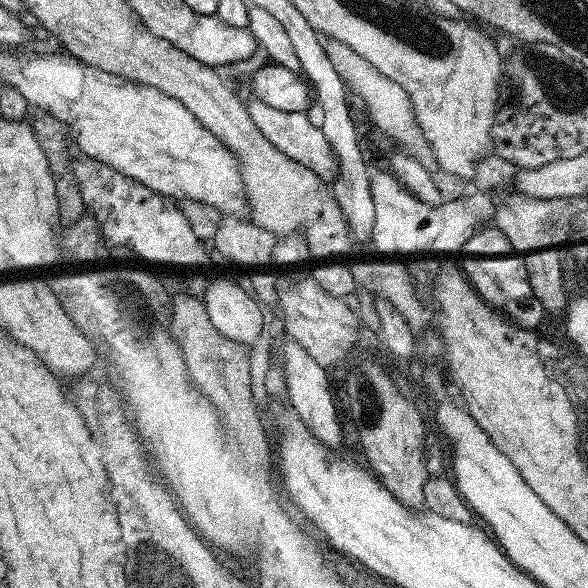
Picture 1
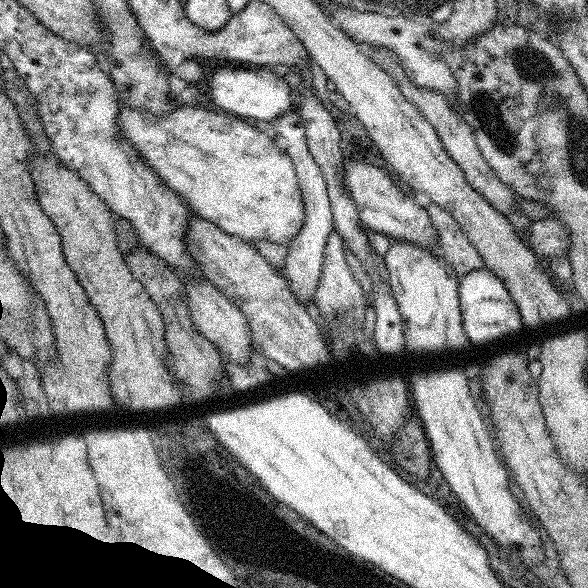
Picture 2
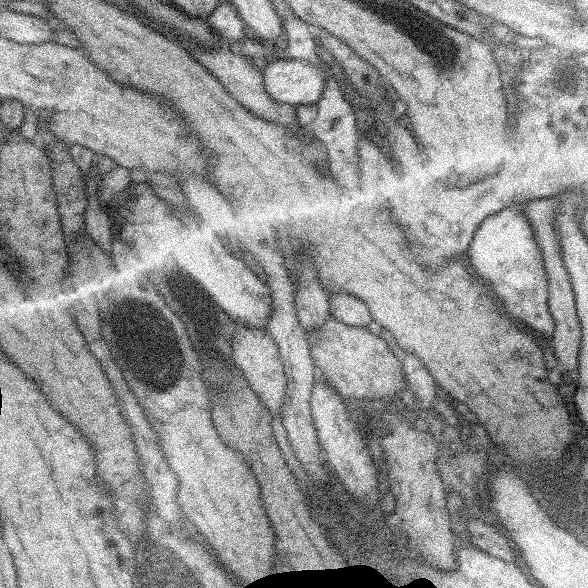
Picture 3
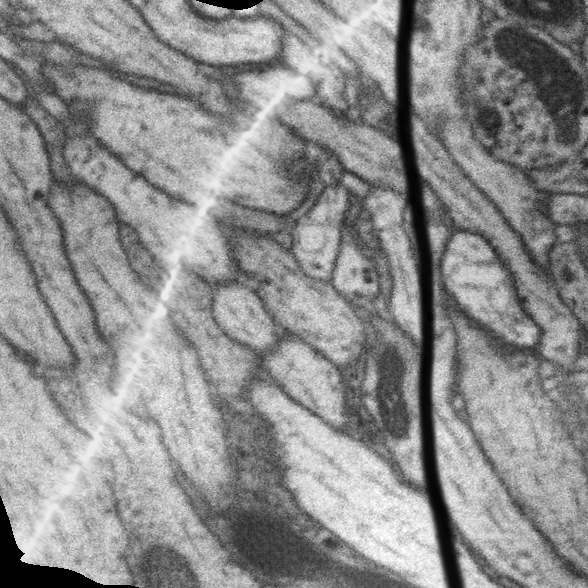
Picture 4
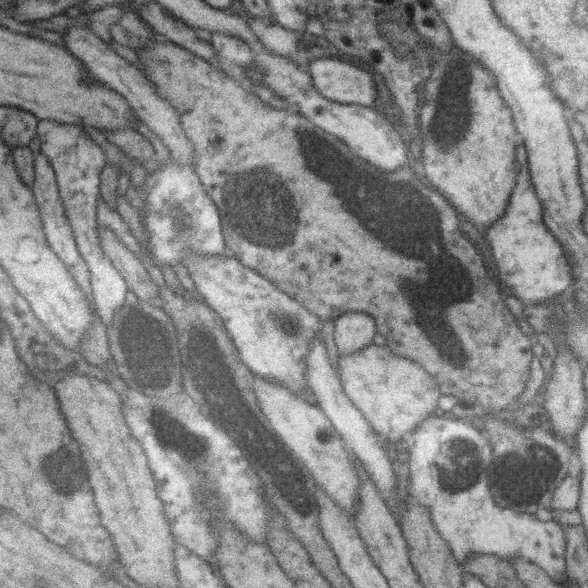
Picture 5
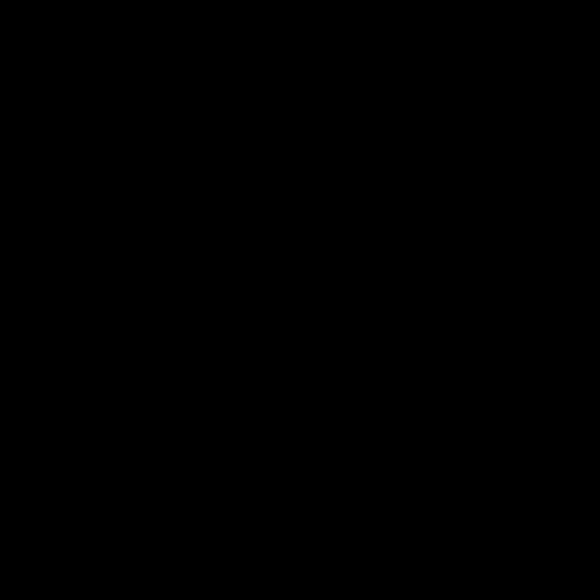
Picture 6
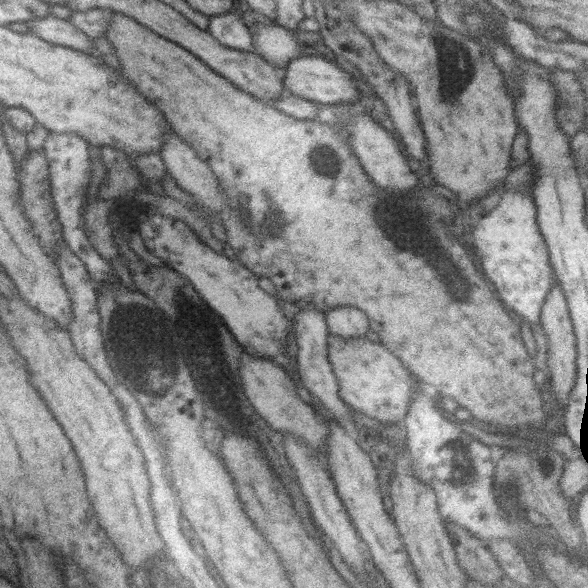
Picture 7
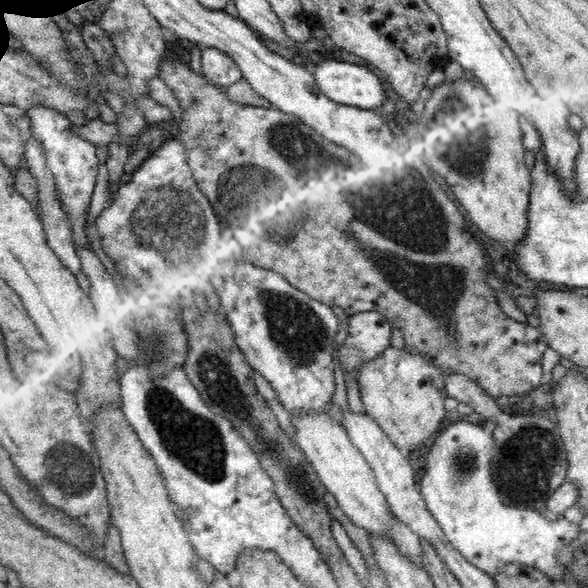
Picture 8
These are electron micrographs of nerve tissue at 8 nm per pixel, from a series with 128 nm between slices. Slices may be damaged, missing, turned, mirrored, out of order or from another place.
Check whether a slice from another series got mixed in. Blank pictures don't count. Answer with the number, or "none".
none

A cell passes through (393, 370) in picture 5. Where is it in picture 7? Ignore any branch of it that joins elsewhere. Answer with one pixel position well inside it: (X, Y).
(371, 379)

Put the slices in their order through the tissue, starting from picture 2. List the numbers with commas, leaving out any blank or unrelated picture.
2, 4, 1, 3, 7, 5, 8

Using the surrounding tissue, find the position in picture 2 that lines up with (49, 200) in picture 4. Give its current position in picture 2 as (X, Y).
(49, 209)

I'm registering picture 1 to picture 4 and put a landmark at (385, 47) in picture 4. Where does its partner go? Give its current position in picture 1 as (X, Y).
(358, 65)

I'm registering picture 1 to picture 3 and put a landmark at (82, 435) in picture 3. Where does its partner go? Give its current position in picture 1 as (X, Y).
(79, 431)

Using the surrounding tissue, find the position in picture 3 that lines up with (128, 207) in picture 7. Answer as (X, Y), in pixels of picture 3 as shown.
(120, 209)

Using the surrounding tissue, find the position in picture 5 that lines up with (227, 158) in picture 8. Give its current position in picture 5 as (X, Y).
(234, 155)

